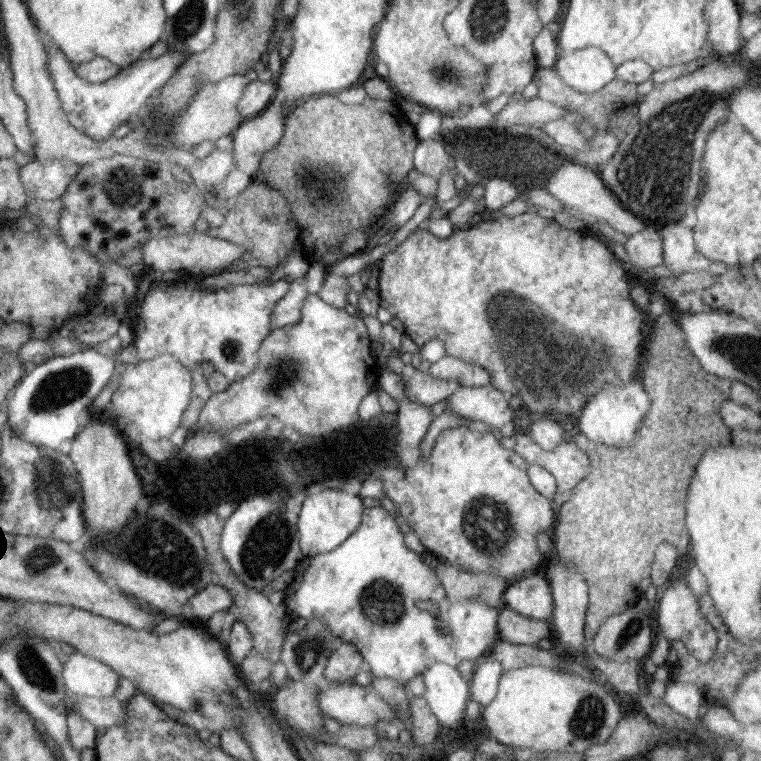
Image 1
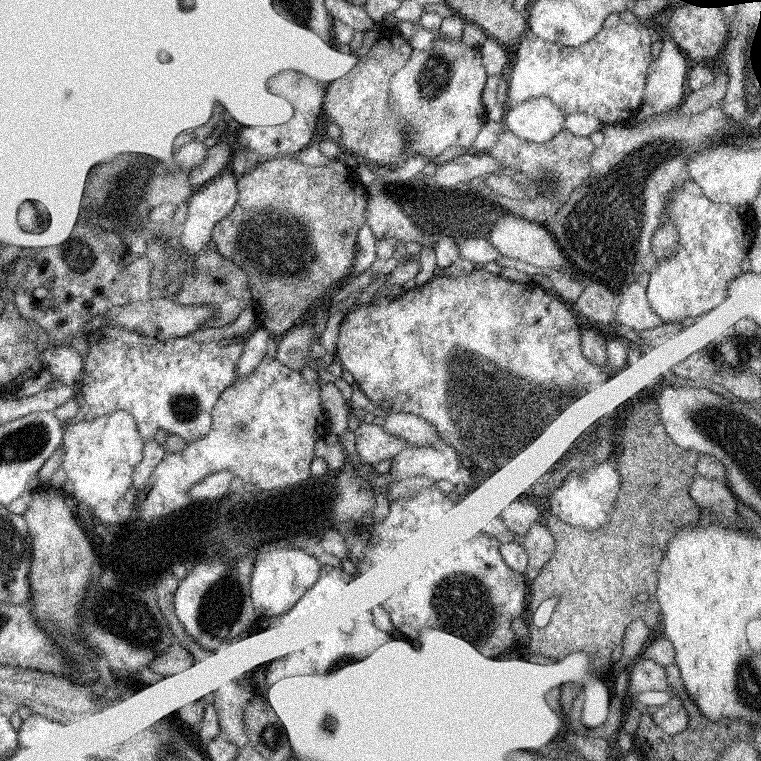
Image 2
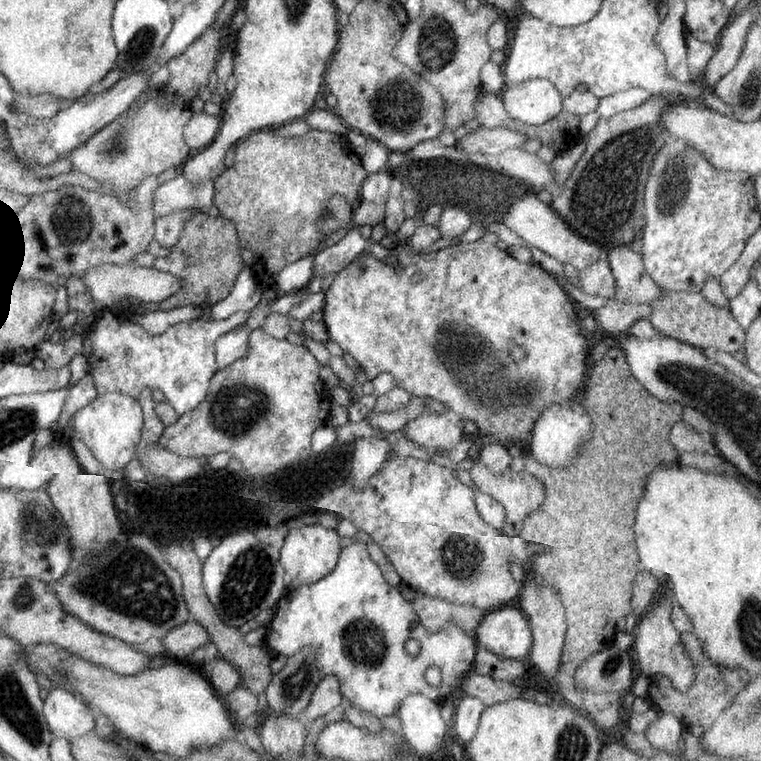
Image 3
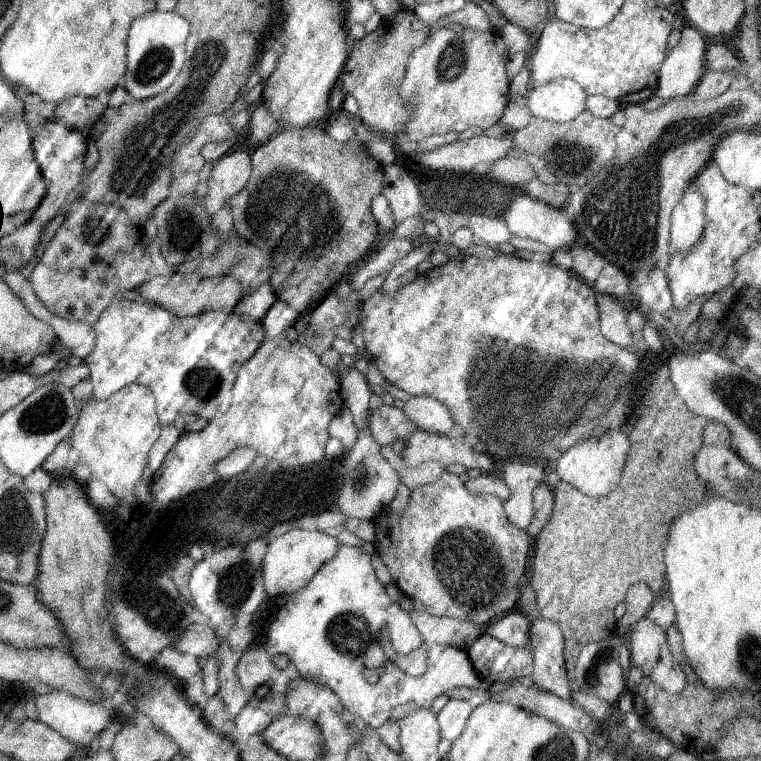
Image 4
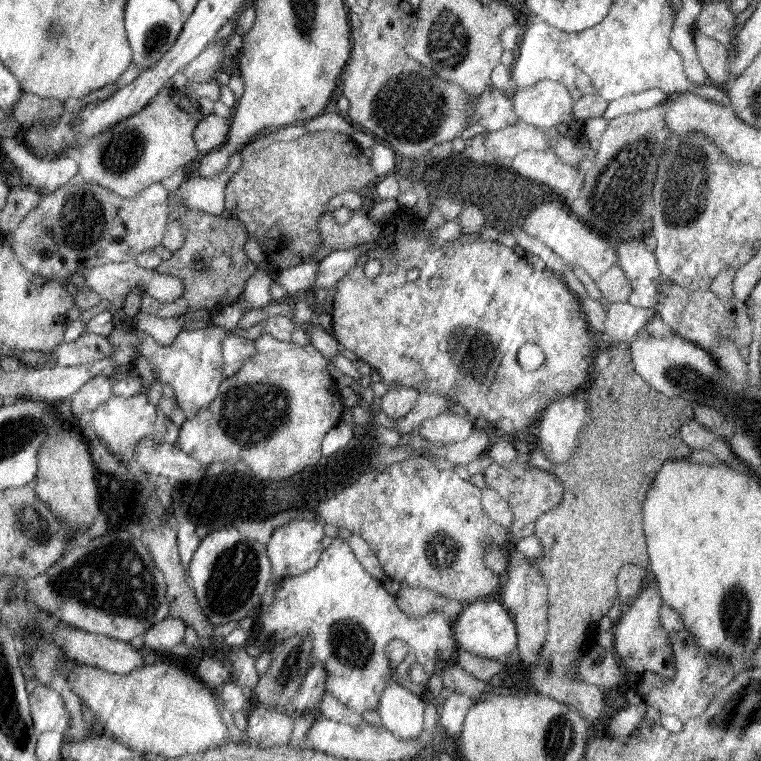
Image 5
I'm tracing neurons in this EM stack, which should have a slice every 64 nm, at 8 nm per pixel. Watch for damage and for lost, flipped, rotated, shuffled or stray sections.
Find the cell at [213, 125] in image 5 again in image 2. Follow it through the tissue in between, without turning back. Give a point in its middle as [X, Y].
[218, 157]

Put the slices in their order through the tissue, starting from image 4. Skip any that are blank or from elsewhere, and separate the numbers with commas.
4, 2, 1, 3, 5

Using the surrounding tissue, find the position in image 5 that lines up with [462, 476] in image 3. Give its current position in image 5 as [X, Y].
[475, 479]

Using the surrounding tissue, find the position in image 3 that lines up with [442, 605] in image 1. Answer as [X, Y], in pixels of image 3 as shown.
[423, 643]

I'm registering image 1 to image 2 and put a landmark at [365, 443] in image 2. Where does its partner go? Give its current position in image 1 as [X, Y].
[414, 388]

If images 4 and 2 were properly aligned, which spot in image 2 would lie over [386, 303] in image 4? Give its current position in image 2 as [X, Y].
[370, 326]

